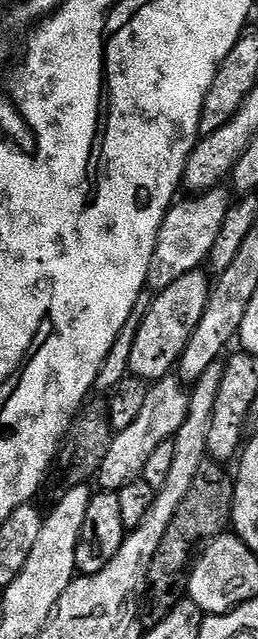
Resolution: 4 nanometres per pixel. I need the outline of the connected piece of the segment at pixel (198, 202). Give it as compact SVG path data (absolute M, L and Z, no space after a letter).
M221 186L212 188L209 192L189 198L193 200L178 199L169 209L157 235L155 254L149 267L150 289L160 290L171 286L171 282L179 282L183 274L198 271L208 261L211 246L215 246L215 238L219 238L223 220L231 207L230 193L225 193L223 189Z

